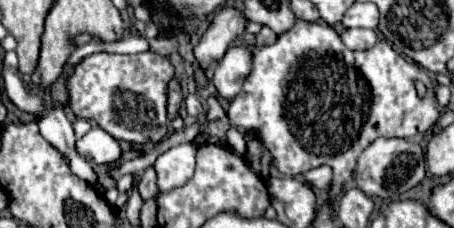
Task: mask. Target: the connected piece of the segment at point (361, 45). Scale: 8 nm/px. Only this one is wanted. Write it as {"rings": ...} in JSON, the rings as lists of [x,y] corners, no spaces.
{"rings":[[[352,28],[342,32],[342,40],[350,50],[368,50],[378,42],[378,34],[366,28]]]}

